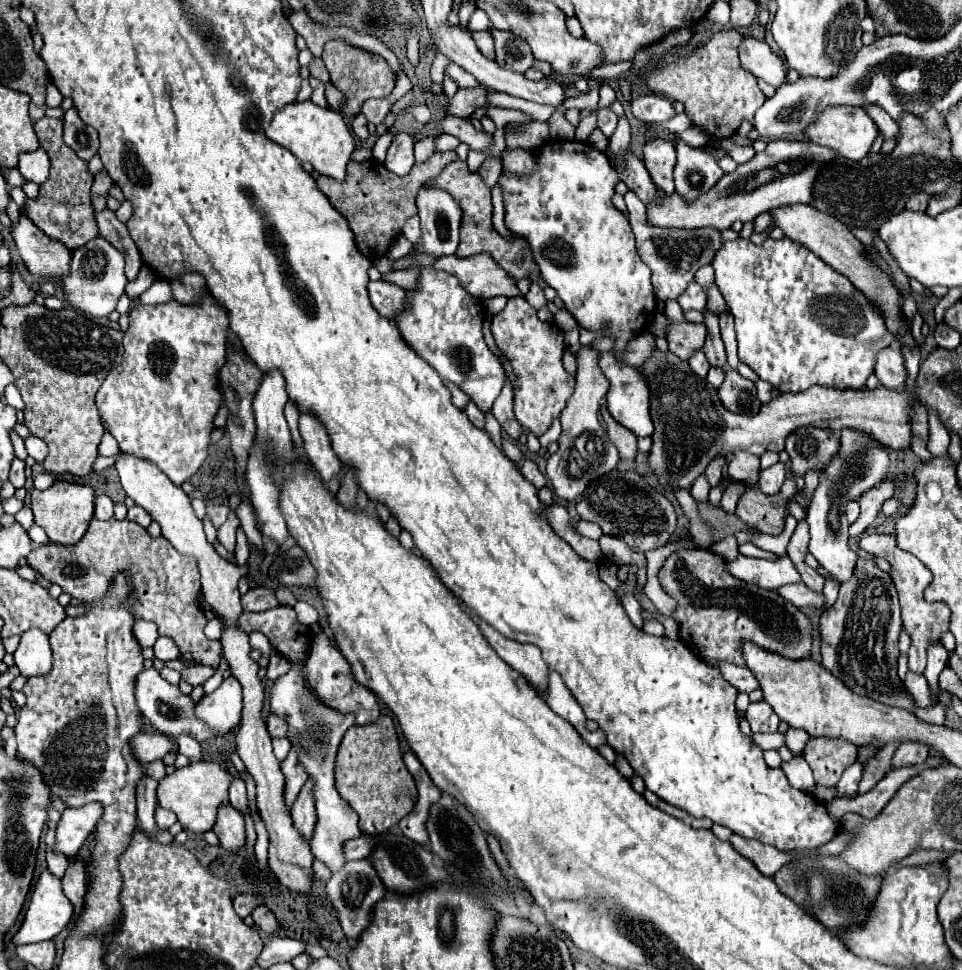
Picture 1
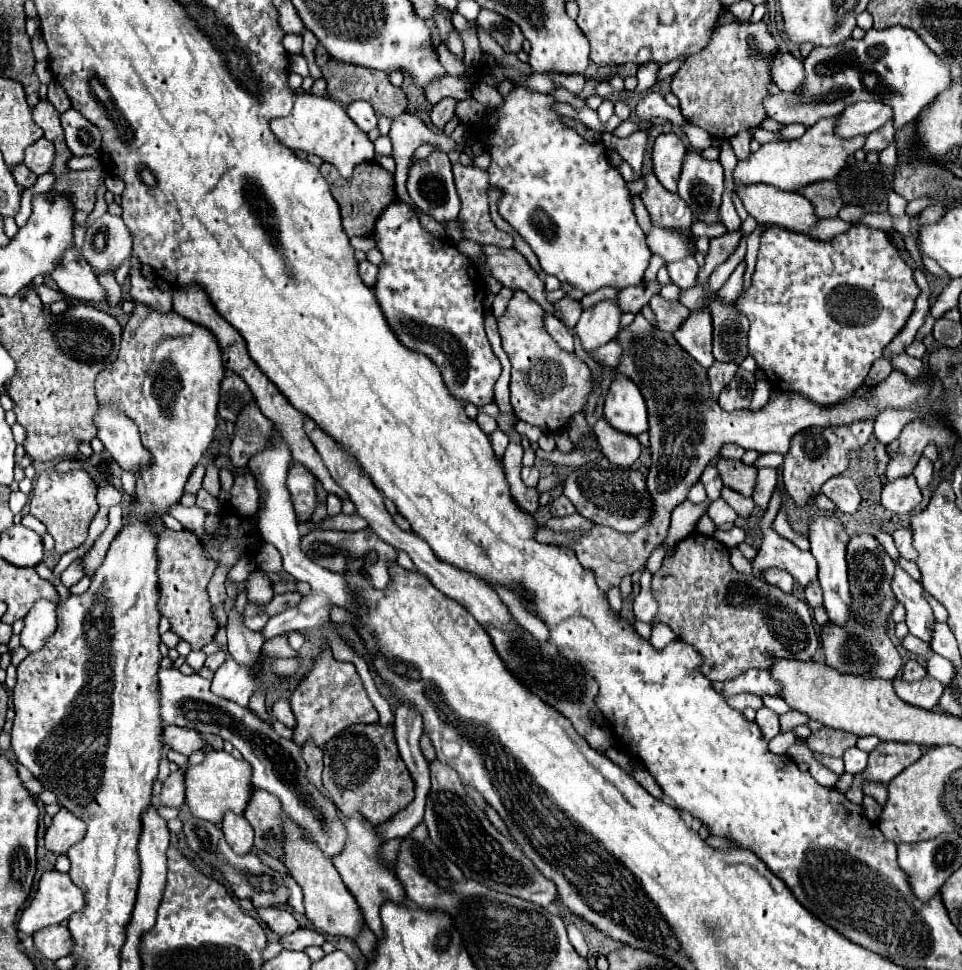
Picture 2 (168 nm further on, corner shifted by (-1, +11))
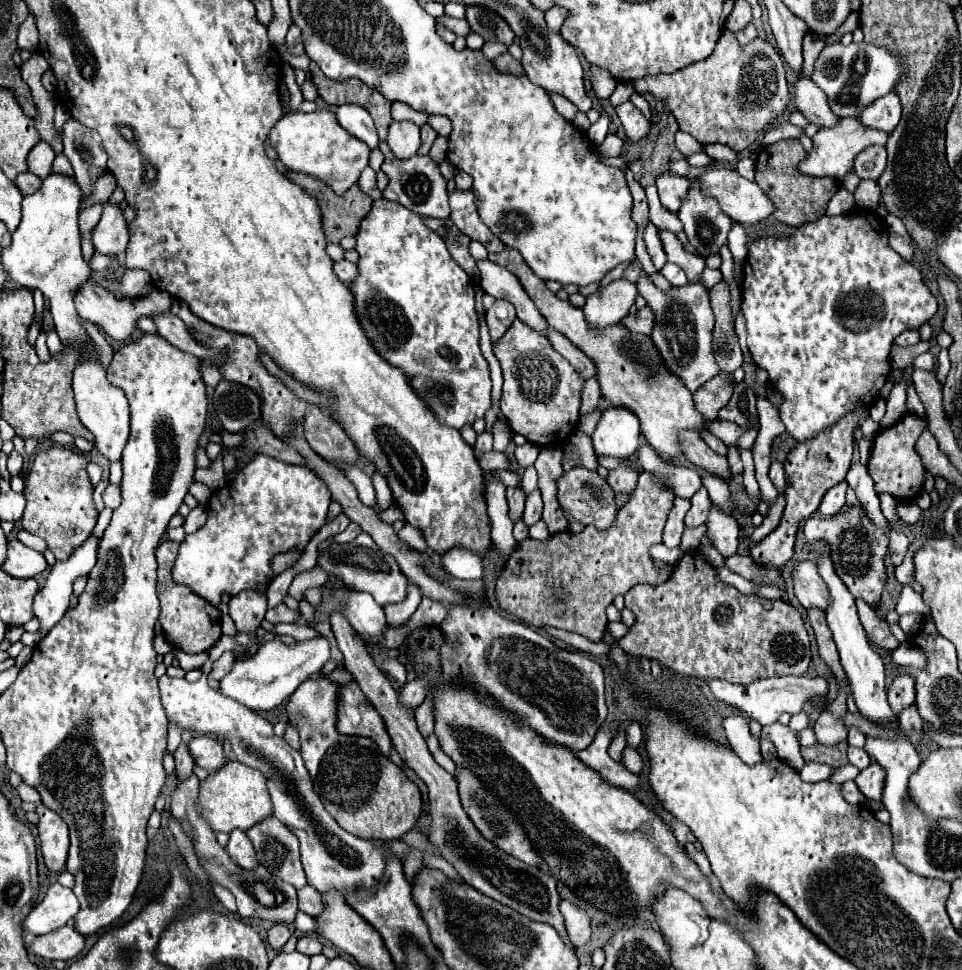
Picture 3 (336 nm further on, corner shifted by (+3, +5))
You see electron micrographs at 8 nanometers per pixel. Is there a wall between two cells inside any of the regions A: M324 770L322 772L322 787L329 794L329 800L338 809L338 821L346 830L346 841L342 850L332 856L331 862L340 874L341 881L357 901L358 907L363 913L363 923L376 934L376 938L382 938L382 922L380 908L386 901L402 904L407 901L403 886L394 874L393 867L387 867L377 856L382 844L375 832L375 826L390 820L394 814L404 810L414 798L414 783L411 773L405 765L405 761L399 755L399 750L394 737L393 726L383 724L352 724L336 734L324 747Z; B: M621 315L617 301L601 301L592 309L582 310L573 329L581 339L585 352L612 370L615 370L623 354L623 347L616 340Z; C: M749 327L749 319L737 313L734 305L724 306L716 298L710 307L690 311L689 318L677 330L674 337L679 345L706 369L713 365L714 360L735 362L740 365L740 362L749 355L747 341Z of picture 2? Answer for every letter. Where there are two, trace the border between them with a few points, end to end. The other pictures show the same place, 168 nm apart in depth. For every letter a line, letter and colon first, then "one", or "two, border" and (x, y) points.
A: two, border (338, 811), (344, 814), (359, 812), (374, 827)
B: two, border (615, 339), (610, 339), (591, 354)
C: two, border (710, 307), (711, 350), (714, 359)

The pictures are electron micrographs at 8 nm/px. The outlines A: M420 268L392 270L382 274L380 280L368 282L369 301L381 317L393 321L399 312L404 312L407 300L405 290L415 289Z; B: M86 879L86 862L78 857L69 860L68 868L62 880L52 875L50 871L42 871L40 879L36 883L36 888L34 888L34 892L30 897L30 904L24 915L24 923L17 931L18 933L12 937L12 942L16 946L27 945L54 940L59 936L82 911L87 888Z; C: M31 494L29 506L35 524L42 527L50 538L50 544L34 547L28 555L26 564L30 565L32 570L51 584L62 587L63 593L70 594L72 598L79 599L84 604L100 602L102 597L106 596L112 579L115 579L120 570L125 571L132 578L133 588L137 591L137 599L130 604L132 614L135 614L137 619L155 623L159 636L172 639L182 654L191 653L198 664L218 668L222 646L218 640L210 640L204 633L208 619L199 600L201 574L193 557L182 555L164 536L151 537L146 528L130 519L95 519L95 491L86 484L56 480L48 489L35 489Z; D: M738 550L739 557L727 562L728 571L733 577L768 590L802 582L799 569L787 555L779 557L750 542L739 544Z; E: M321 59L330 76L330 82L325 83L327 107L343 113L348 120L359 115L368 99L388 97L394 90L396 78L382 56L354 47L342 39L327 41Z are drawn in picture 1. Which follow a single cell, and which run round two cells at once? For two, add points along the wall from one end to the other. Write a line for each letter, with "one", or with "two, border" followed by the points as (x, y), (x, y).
A: two, border (380, 278), (392, 282), (404, 290)
B: two, border (61, 880), (62, 891), (72, 903), (75, 916)
C: two, border (93, 517), (83, 536), (75, 544), (61, 545), (50, 542)
D: two, border (739, 555), (743, 554), (757, 558), (778, 558)
E: two, border (331, 81), (343, 96), (339, 110)

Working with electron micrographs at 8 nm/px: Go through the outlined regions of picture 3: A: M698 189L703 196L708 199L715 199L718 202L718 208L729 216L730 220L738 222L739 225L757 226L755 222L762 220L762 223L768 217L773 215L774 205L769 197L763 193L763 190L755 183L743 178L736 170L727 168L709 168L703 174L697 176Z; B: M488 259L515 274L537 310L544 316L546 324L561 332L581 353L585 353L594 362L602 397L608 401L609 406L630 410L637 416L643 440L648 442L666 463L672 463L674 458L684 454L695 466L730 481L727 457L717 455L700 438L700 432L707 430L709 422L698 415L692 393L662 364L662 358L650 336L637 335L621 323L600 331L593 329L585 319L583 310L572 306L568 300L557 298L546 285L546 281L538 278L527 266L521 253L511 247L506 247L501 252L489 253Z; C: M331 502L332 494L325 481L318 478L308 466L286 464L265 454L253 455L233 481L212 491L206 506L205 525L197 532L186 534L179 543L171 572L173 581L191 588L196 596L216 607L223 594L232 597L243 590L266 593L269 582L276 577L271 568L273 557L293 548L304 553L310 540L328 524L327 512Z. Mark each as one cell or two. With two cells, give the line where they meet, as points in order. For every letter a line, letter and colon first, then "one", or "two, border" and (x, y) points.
A: one
B: two, border (699, 433), (696, 430), (681, 430), (677, 434), (678, 444), (683, 453)
C: one

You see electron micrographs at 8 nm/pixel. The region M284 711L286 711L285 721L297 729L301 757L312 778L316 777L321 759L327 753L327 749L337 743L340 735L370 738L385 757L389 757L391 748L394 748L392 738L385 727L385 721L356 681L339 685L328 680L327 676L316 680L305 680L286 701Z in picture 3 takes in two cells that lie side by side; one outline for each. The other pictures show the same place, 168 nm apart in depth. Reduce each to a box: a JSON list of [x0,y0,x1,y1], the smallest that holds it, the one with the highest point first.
[[284,676,340,778],[337,681,394,757]]

